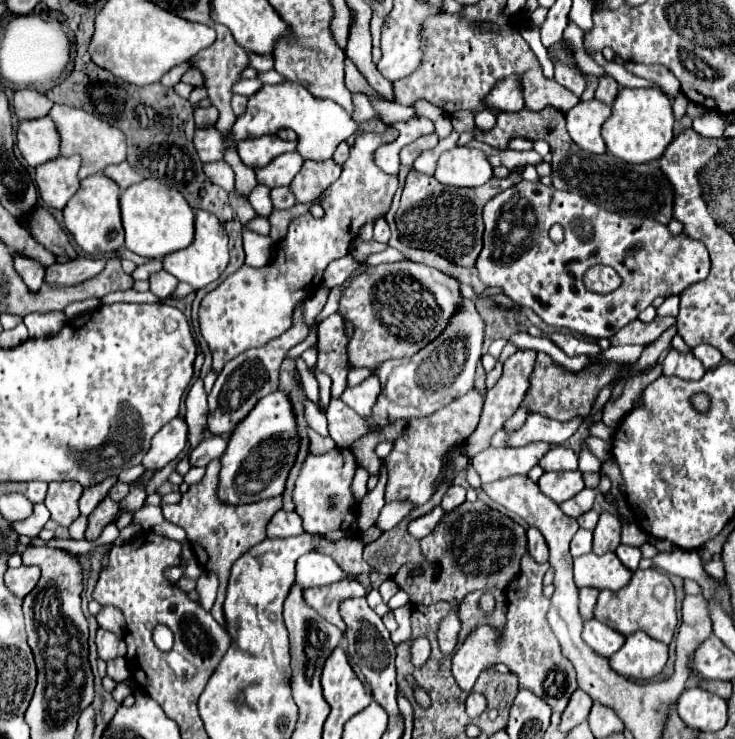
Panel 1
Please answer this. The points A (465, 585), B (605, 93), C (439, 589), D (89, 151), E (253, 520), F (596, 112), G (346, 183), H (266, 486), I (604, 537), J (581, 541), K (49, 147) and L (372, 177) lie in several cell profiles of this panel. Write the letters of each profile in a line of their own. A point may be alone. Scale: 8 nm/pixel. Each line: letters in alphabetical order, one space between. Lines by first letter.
A C
B
D
E
F
G L
H
I
J
K

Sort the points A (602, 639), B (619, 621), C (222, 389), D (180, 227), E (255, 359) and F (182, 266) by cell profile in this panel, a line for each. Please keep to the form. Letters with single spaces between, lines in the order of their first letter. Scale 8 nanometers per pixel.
A
B
C E
D
F

